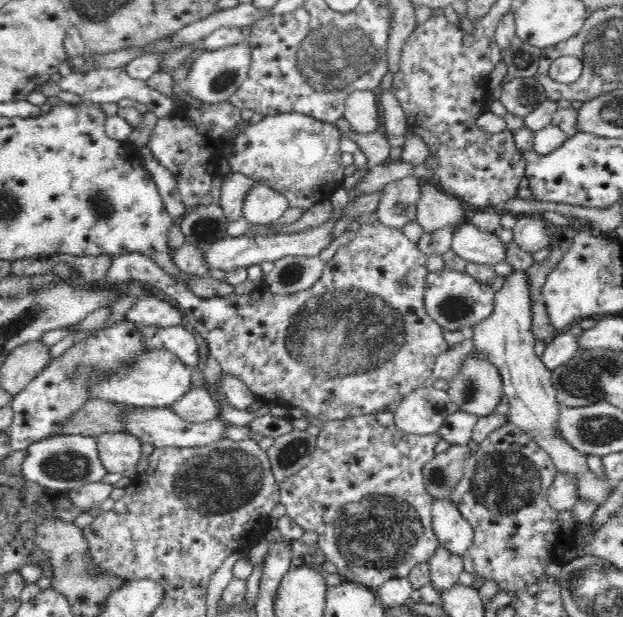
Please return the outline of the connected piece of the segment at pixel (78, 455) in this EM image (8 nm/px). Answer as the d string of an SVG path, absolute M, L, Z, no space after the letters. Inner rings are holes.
M54 435L27 448L26 458L22 463L22 475L26 480L37 482L40 487L56 490L75 490L90 482L100 482L107 470L101 463L97 449L97 437L73 435Z

